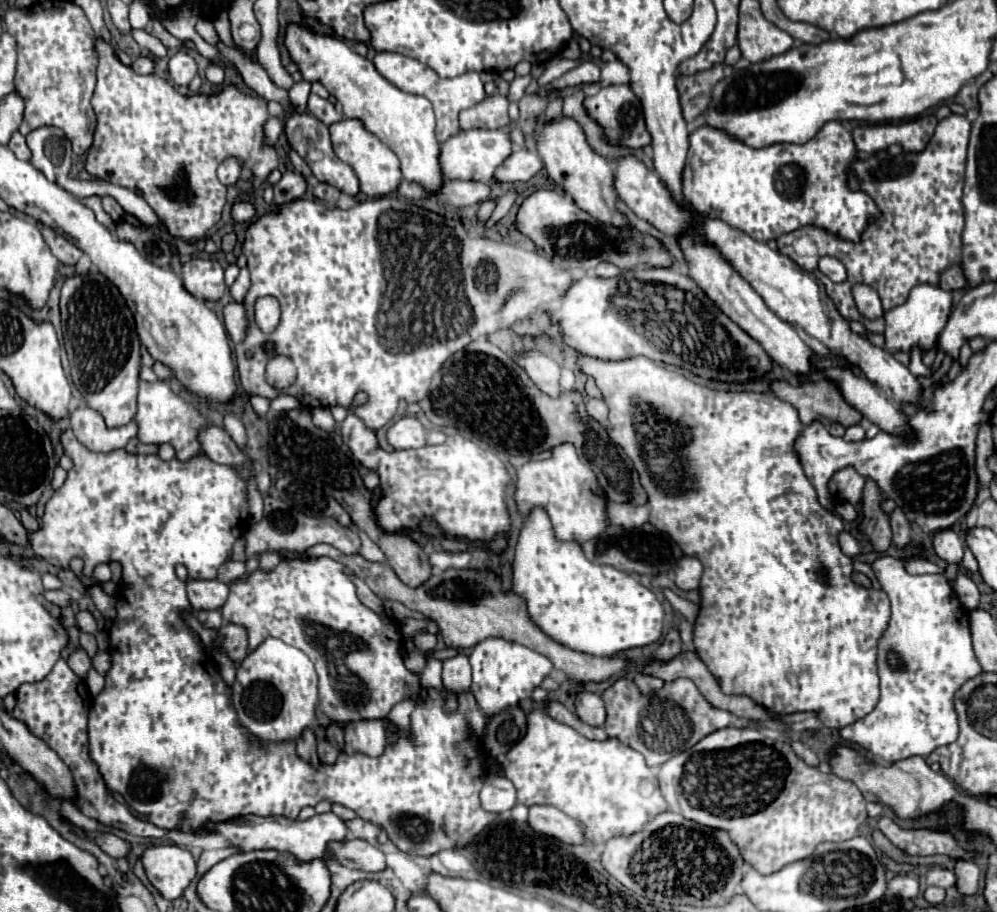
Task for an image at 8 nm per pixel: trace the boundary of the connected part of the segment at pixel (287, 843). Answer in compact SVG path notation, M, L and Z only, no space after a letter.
M333 812L327 814L315 814L309 820L289 820L289 818L261 818L261 816L243 816L237 820L221 822L221 824L209 824L211 830L221 832L221 836L229 838L233 846L241 850L279 850L279 852L289 852L301 862L309 860L325 860L331 856L331 842L345 842L349 828L347 824L335 816Z

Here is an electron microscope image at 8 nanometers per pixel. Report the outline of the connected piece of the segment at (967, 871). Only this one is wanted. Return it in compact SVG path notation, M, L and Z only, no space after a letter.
M957 860L955 862L955 876L957 876L957 892L963 896L971 896L977 892L979 884L979 866L971 860Z

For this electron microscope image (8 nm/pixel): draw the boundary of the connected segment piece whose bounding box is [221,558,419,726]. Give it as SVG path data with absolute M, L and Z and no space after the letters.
M317 558L317 560L281 560L277 564L277 568L273 568L271 572L264 572L262 570L255 570L252 572L246 580L238 580L235 584L231 584L231 592L229 592L229 600L225 602L225 606L221 608L221 614L223 614L223 620L227 622L233 622L233 624L239 624L247 630L249 634L249 650L257 648L267 636L275 636L275 638L281 638L285 644L291 644L295 648L301 648L315 664L315 670L319 674L319 708L329 716L333 718L339 726L347 724L347 722L353 722L353 720L363 720L363 718L385 718L389 714L389 710L401 702L401 700L407 700L413 692L419 690L419 676L411 674L405 664L403 664L403 638L401 634L393 628L393 626L387 626L379 620L379 616L371 610L367 610L355 596L355 586L345 578L343 574L343 566L333 562L331 558Z

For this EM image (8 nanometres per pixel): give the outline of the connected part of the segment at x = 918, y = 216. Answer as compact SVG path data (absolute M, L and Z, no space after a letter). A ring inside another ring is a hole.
M951 114L937 124L933 138L923 152L899 154L895 158L889 158L883 150L873 156L857 158L853 162L849 172L849 186L853 190L867 192L877 202L883 214L865 230L863 242L845 242L813 226L799 228L777 240L781 254L789 256L801 268L811 272L825 286L829 298L837 304L845 320L859 320L867 326L869 332L883 332L883 318L869 320L857 310L851 294L855 284L867 284L877 290L883 302L883 312L887 312L903 304L915 284L939 282L939 274L943 268L961 262L961 232L965 226L961 194L969 132L971 122L967 120L967 116ZM801 236L807 236L815 244L817 254L801 256L793 250L791 244L795 244ZM825 254L835 256L845 264L847 280L843 284L833 284L823 272L819 272L817 260Z

